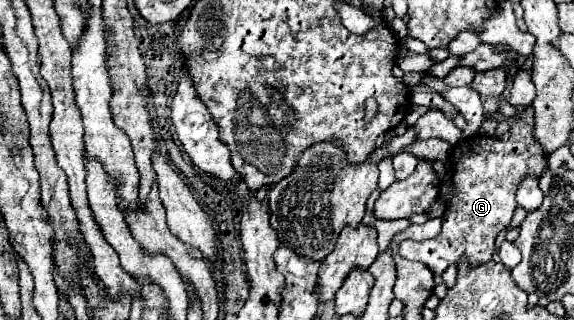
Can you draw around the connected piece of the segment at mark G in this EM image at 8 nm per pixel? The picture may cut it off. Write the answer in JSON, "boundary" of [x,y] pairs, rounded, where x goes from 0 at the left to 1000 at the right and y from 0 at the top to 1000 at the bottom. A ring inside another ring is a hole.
{"boundary":[[[920,328],[902,359],[902,378],[889,397],[885,441],[871,441],[864,428],[847,422],[822,422],[819,441],[798,441],[787,472],[791,609],[777,634],[767,734],[735,759],[704,753],[697,766],[697,797],[704,809],[739,822],[756,859],[770,859],[780,828],[801,828],[801,816],[812,816],[819,834],[850,822],[861,791],[864,734],[878,709],[885,709],[902,647],[895,622],[902,578],[920,547],[944,553],[948,541],[951,497],[944,484],[941,453],[934,453],[927,428],[927,397],[930,359],[927,328]],[[864,578],[871,578],[871,591]]]}

